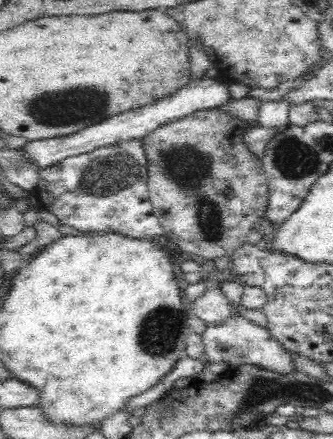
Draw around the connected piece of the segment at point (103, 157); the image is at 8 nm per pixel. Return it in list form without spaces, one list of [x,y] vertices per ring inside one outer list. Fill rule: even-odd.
[[[143,138],[121,140],[39,170],[39,183],[31,195],[63,224],[83,233],[114,233],[131,239],[161,237],[165,228],[150,202],[147,165]]]

